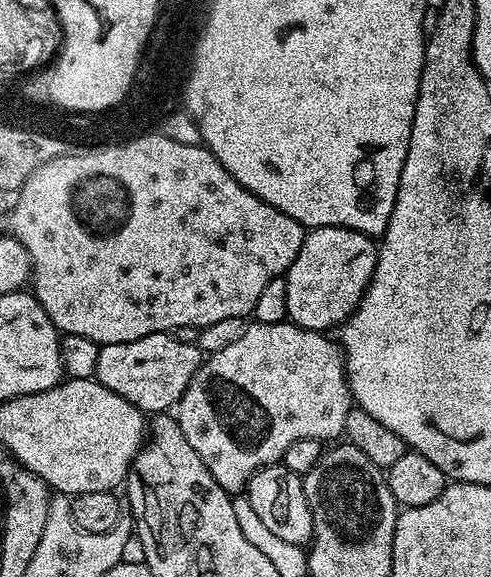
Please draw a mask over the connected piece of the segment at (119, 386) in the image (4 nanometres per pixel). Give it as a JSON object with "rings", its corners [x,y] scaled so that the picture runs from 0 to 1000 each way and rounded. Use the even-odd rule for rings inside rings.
{"rings":[[[340,577],[297,581],[295,586],[269,594],[226,594],[226,608],[204,601],[202,620],[212,631],[238,626],[244,636],[240,643],[234,636],[204,634],[198,643],[202,662],[218,666],[222,674],[255,688],[299,719],[330,718],[354,707],[409,627],[409,614],[405,615],[393,596],[363,594],[356,584]]]}

